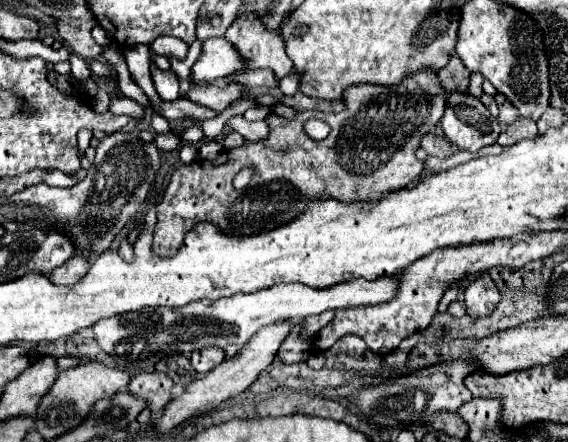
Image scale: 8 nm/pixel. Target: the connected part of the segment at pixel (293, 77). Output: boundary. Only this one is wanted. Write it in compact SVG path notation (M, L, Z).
M294 72L294 74L290 74L290 76L284 76L284 78L280 80L280 84L282 84L282 94L292 96L292 94L298 90L300 74L298 74L298 72Z

